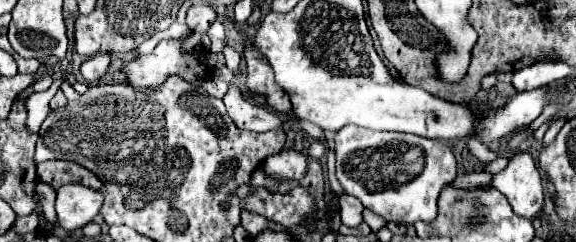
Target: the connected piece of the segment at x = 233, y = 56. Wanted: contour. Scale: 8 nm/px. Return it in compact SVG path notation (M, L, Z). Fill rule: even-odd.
M230 46L224 48L223 54L227 59L226 66L233 72L238 71L241 61L240 54Z

